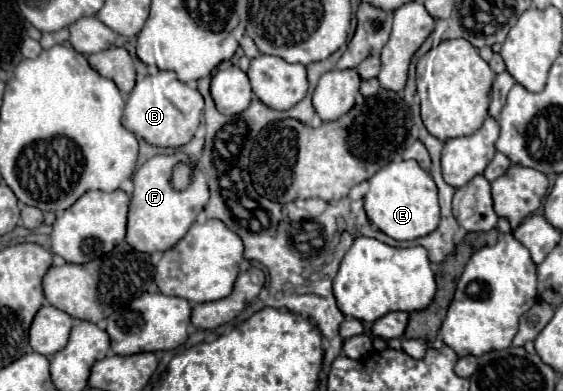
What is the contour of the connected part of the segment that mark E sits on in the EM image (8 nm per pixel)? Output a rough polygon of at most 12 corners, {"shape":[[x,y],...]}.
{"shape":[[416,160],[370,180],[364,210],[394,240],[440,222],[438,190]]}

